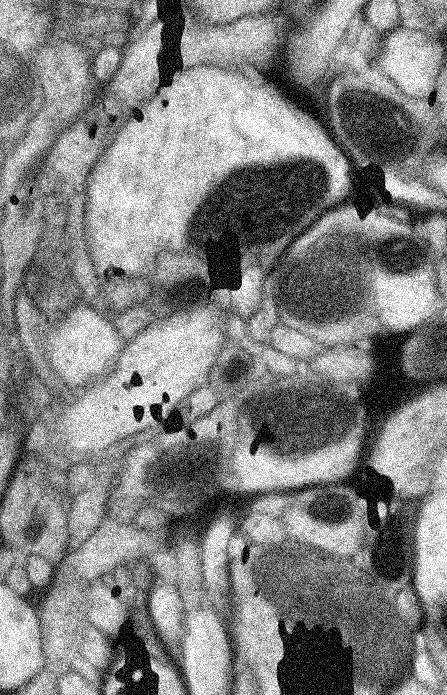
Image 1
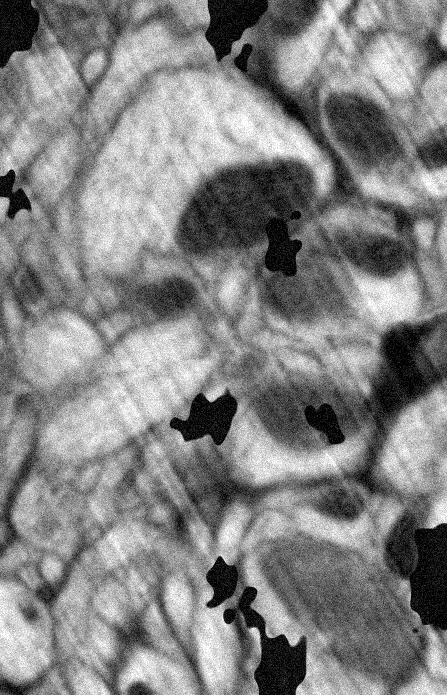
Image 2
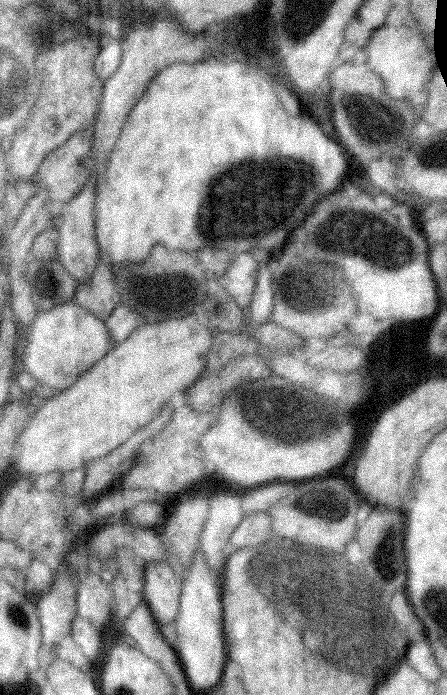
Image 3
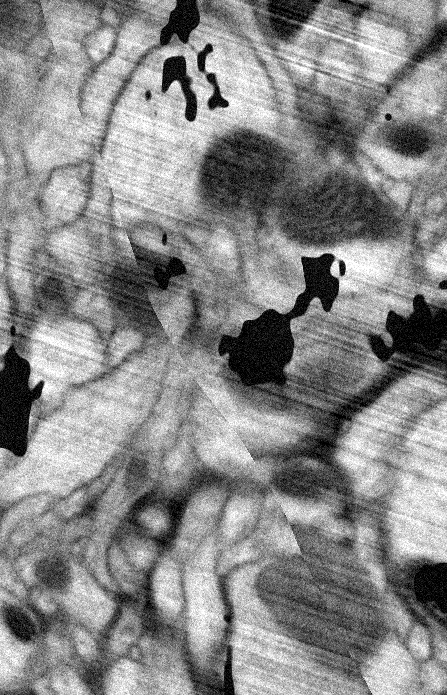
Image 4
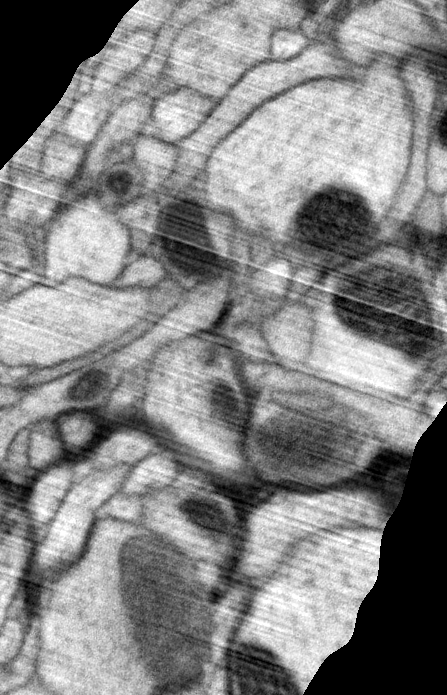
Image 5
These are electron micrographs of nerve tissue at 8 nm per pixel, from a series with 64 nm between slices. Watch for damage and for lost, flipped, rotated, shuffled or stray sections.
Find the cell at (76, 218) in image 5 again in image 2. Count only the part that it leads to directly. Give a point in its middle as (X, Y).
(62, 348)

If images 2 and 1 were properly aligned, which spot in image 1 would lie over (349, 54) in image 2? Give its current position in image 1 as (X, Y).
(362, 51)

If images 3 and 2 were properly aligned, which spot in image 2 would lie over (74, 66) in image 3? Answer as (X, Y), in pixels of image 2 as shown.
(61, 69)

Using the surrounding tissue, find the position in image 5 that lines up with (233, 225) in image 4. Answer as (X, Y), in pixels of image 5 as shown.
(297, 270)

